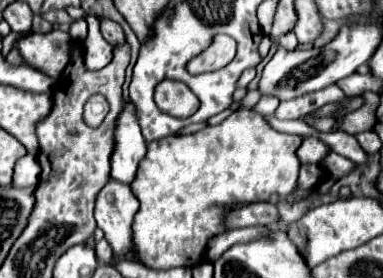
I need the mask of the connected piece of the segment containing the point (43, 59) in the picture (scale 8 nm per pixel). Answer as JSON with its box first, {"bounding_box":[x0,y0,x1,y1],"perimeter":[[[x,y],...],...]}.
{"bounding_box":[16,30,71,78],"perimeter":[[[61,30],[28,34],[16,42],[25,64],[59,78],[69,61],[71,36]]]}

